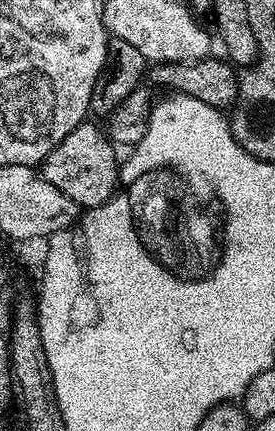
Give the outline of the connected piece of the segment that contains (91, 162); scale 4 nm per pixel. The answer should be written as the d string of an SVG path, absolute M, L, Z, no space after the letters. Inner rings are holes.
M91 124L79 125L69 135L65 135L65 139L61 139L61 143L57 143L51 154L42 161L41 172L43 178L57 187L57 191L69 195L75 205L95 211L110 202L111 194L119 184L121 161L115 158L116 146L106 132L100 126L98 129Z

